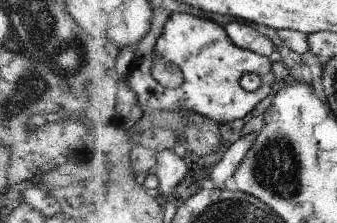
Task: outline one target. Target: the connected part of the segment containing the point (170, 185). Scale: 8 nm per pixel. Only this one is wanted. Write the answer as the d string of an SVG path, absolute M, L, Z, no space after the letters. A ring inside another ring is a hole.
M165 150L160 152L159 163L156 173L159 174L161 180L161 188L158 196L164 200L172 194L176 194L178 186L184 182L184 178L188 176L188 167L190 163L186 163L184 158L180 158L174 150Z

